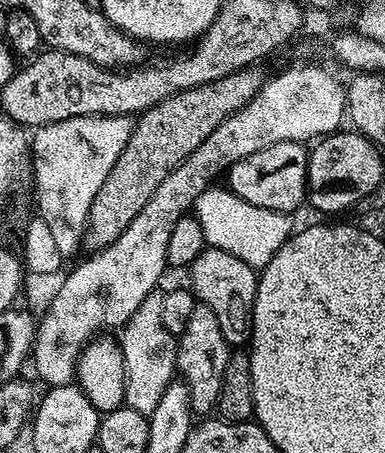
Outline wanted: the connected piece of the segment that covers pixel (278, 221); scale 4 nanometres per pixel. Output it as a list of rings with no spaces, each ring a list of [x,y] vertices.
[[[209,187],[197,195],[193,206],[193,216],[201,225],[201,231],[207,245],[212,249],[229,251],[241,263],[249,263],[249,267],[256,271],[262,271],[277,255],[277,251],[291,238],[293,226],[292,214],[281,211],[269,211],[269,207],[253,207],[245,199],[241,199],[226,187]]]

